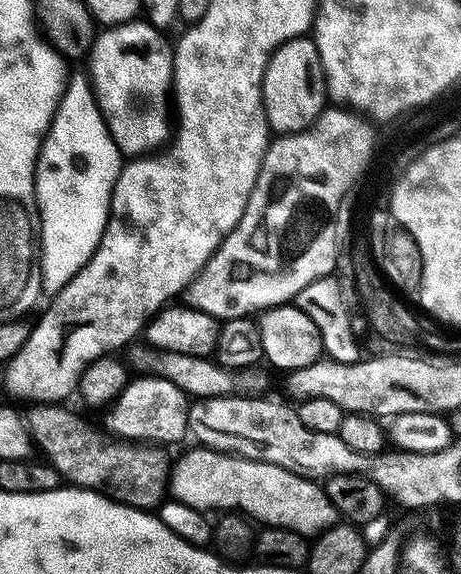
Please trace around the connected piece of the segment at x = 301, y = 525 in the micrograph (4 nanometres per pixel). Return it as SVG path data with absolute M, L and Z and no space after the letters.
M196 449L187 451L178 463L172 465L168 489L176 501L206 512L238 510L254 523L265 522L261 524L266 527L287 528L310 540L338 525L335 504L331 504L320 481L294 474L275 464L223 454L220 450Z

